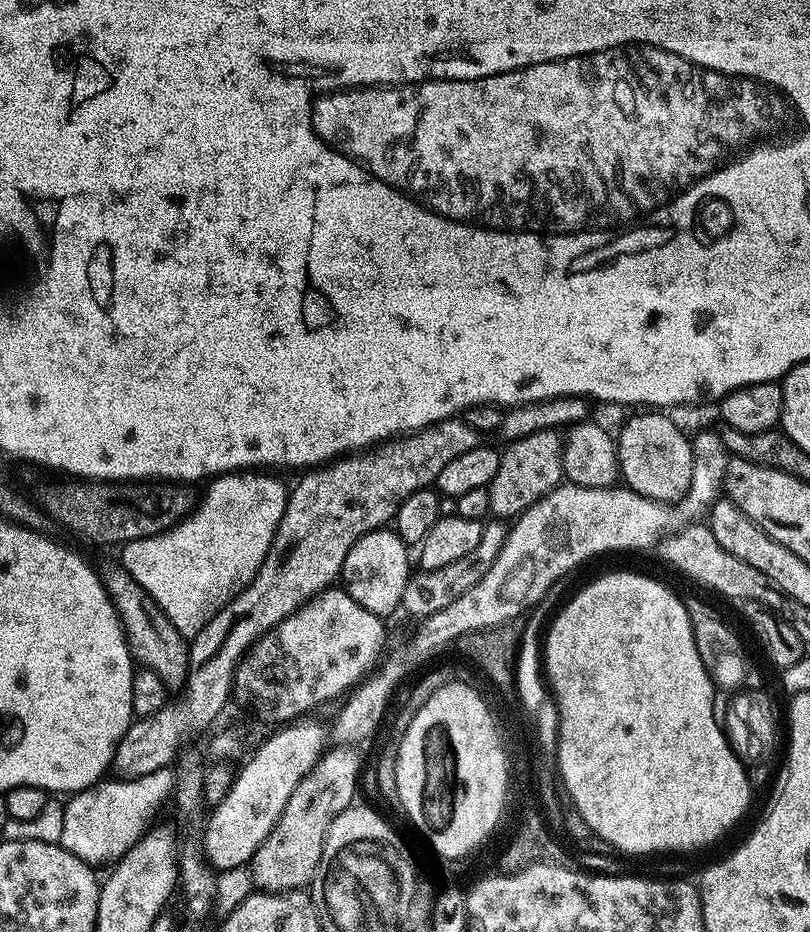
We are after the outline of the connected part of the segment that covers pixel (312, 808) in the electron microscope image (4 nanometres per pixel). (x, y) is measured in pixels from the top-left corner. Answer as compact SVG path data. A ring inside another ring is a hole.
M332 746L328 749L298 782L276 825L252 856L250 877L253 889L262 892L295 892L311 885L312 875L320 861L326 830L332 819L357 799L358 781L362 776L362 759L355 747Z

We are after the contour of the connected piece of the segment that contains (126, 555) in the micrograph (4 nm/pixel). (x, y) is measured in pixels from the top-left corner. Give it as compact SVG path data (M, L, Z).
M241 470L225 472L213 479L204 492L204 501L197 503L192 511L180 523L162 534L131 540L119 549L119 563L146 590L146 594L174 622L180 633L191 638L202 630L202 626L241 586L250 583L256 577L256 571L262 566L274 534L280 525L282 514L290 491L276 476L264 476L260 470Z

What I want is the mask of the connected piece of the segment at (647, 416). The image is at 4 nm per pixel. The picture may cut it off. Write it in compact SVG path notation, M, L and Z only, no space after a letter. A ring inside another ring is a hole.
M640 410L637 416L632 416L624 424L620 436L616 440L616 459L618 472L623 483L632 491L642 494L646 498L656 500L659 504L675 504L684 499L684 495L692 485L692 441L689 433L684 433L674 421L671 415L660 410Z

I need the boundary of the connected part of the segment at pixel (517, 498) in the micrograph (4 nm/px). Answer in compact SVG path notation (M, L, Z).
M551 428L511 441L505 447L508 449L500 452L498 474L494 474L487 486L491 515L504 522L511 521L521 516L530 506L534 506L534 502L538 502L547 492L553 492L555 488L560 487L564 474L560 457L561 447L561 433Z

